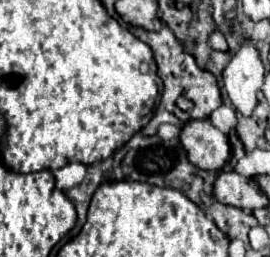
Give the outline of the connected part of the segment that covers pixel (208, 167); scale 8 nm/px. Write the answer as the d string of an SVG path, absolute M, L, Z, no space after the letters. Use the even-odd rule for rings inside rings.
M190 121L180 133L190 161L204 171L218 171L230 161L230 143L210 121Z

